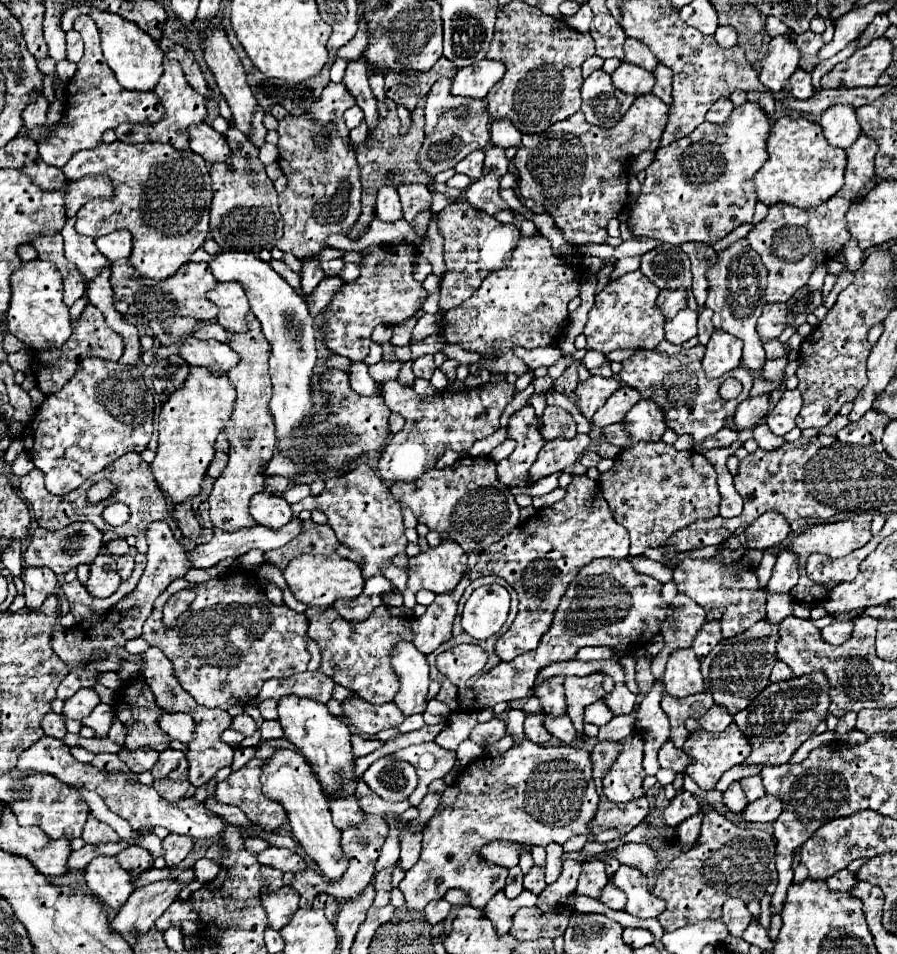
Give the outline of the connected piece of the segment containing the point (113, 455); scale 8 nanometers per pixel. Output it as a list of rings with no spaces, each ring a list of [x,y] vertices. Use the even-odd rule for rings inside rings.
[[[85,358],[77,372],[69,378],[69,382],[55,394],[45,396],[45,402],[37,408],[37,414],[33,416],[33,422],[23,430],[23,446],[29,458],[33,458],[33,464],[37,470],[45,476],[45,488],[51,494],[63,496],[75,488],[79,488],[87,478],[101,472],[109,466],[109,462],[115,462],[127,452],[141,454],[149,438],[153,434],[153,396],[149,388],[145,386],[145,380],[141,374],[133,372],[137,366],[125,366],[111,360],[101,358]]]

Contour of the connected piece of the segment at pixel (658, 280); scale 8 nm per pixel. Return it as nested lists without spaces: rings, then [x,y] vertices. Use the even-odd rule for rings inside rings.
[[[663,244],[647,254],[641,256],[641,270],[645,272],[645,276],[659,288],[659,290],[677,290],[683,288],[687,292],[687,306],[693,310],[693,306],[697,306],[697,302],[691,296],[691,262],[689,256],[673,244]]]

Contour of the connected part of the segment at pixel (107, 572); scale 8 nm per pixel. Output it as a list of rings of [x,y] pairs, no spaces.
[[[99,554],[91,564],[91,576],[85,584],[87,592],[95,598],[109,598],[121,584],[115,568],[115,556]]]

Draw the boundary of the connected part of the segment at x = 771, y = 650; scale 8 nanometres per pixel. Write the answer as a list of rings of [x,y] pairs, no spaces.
[[[767,620],[757,622],[747,632],[737,638],[721,640],[709,656],[701,660],[701,674],[705,678],[705,688],[713,692],[715,704],[723,706],[729,714],[737,714],[745,710],[755,696],[769,684],[769,674],[775,660],[777,646],[777,624],[769,624]]]

